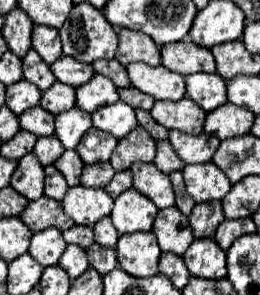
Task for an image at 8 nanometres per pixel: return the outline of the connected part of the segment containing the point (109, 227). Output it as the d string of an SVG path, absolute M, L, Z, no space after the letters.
M109 216L103 218L103 220L99 220L93 226L93 230L95 230L95 242L97 244L107 246L107 248L115 248L117 240L119 240L119 234L117 234L117 230L115 230L115 226L113 226L113 222L111 222Z

